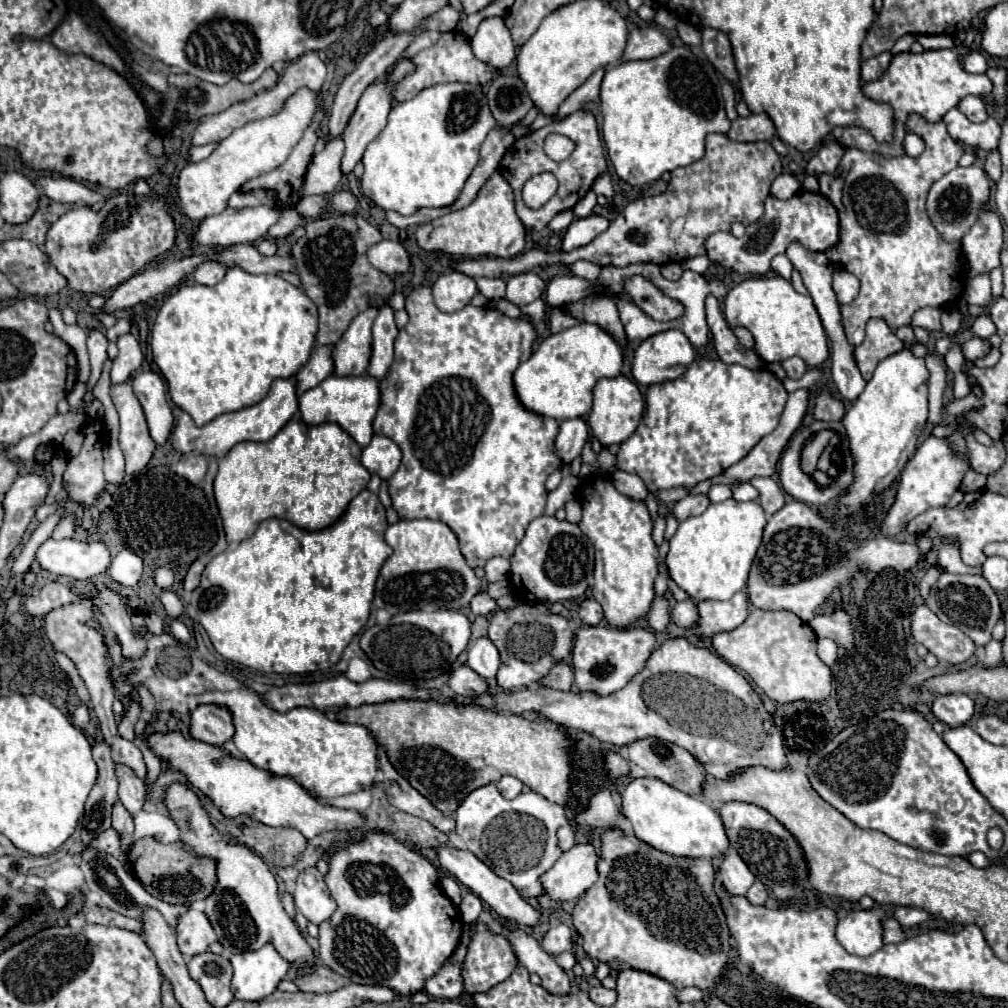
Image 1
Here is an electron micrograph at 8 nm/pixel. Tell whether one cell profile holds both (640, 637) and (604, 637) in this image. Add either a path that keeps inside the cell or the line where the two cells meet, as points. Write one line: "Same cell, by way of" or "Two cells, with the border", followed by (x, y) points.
Same cell, by way of (623, 638)

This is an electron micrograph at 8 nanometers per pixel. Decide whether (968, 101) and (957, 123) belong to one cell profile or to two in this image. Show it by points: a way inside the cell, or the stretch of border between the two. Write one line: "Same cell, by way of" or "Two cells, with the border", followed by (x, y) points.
Two cells, with the border (957, 107), (963, 114), (965, 114), (965, 116), (967, 116), (969, 120), (971, 120), (971, 122), (984, 122), (988, 120), (988, 116), (990, 114)

